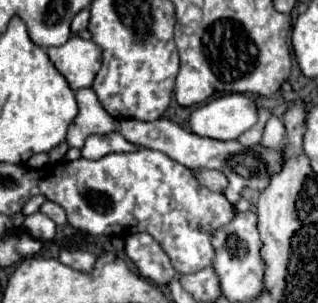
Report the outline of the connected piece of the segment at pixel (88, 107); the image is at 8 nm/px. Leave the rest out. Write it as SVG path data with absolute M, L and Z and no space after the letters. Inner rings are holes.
M81 88L75 92L75 100L79 106L79 114L71 122L67 130L65 142L73 148L81 148L85 138L91 134L109 134L115 132L119 122L105 112L105 108L99 104L97 94L93 88Z

